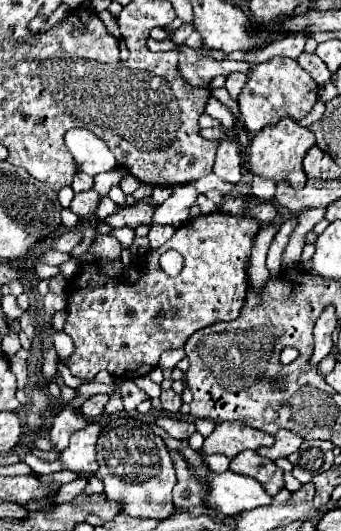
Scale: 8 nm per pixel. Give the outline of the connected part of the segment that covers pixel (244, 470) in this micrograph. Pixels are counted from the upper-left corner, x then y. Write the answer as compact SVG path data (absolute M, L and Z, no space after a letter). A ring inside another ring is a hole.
M242 451L236 459L230 461L228 471L256 479L272 497L284 487L282 469L278 469L270 459L260 457L256 451Z

